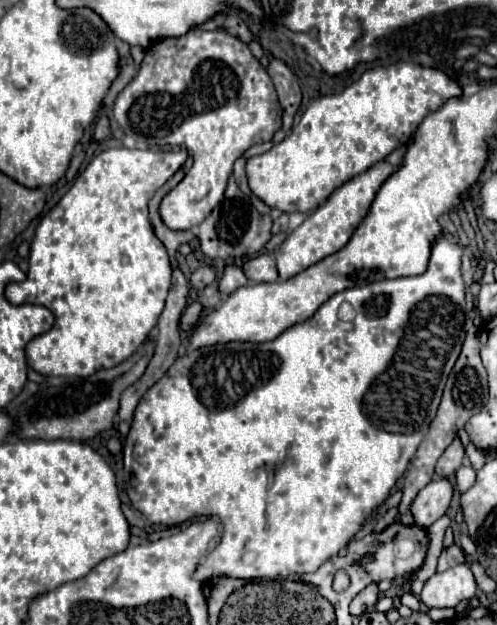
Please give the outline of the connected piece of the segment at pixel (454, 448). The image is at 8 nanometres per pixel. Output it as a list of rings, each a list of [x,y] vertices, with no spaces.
[[[456,437],[454,443],[442,453],[442,457],[436,463],[436,475],[438,477],[452,477],[456,473],[456,469],[462,465],[462,457],[464,457],[464,447],[460,443],[460,439]]]

